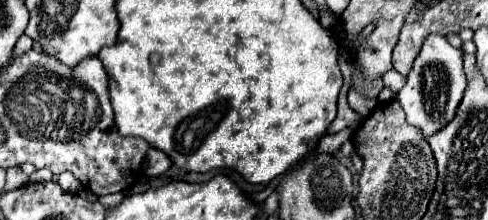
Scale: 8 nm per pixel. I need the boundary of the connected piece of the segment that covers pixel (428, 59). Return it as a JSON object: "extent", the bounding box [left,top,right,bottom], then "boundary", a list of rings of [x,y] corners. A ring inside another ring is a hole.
{"extent":[398,34,466,138],"boundary":[[[430,34],[414,60],[406,86],[398,92],[398,102],[406,112],[406,120],[412,126],[420,128],[428,138],[432,136],[432,132],[440,130],[440,126],[444,126],[448,118],[452,118],[464,90],[466,90],[466,74],[462,64],[462,50],[454,48],[446,40],[446,36]]]}

